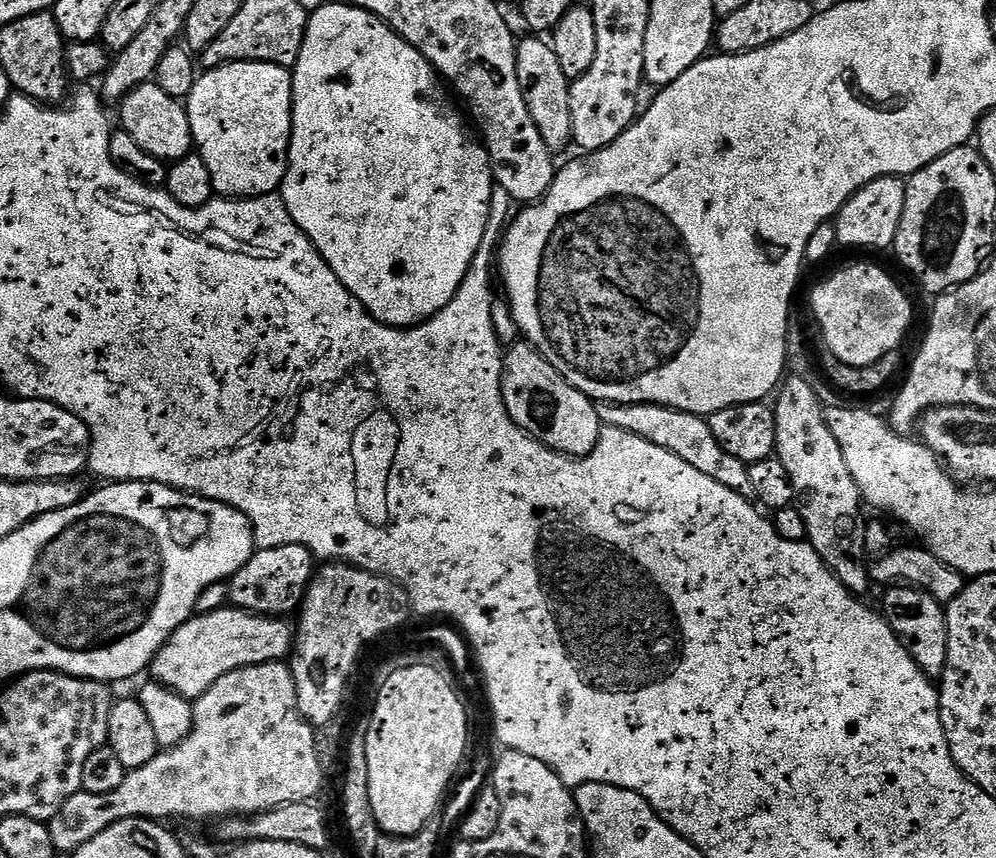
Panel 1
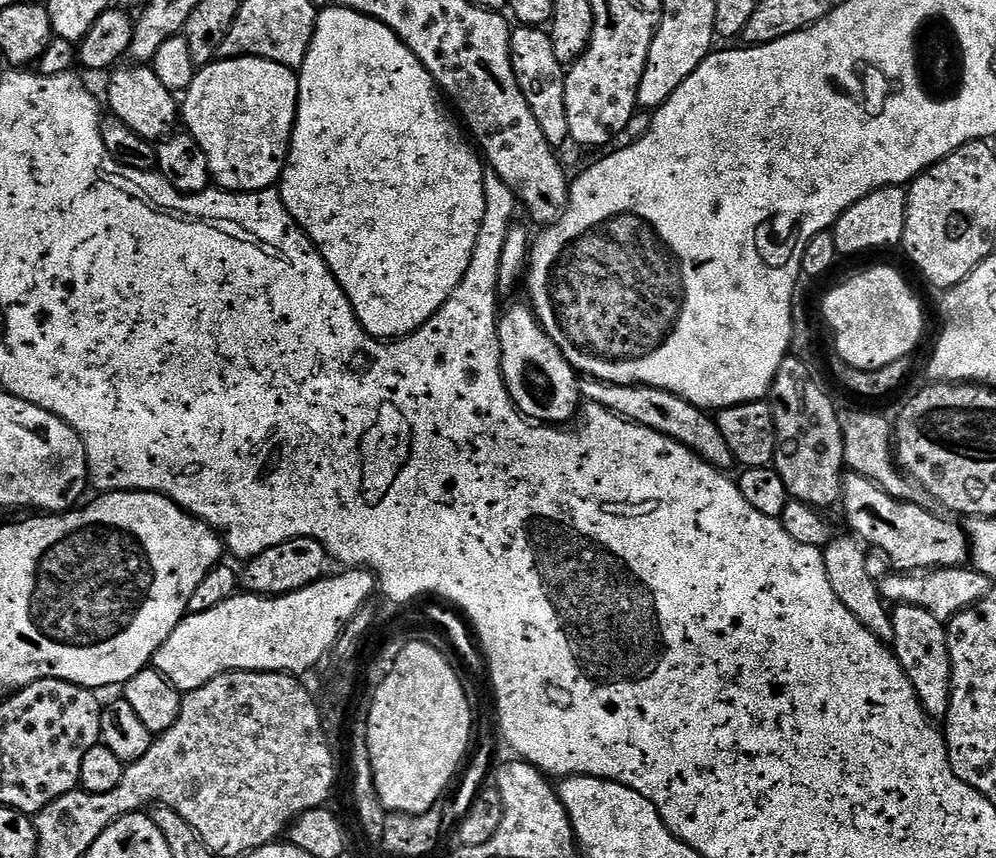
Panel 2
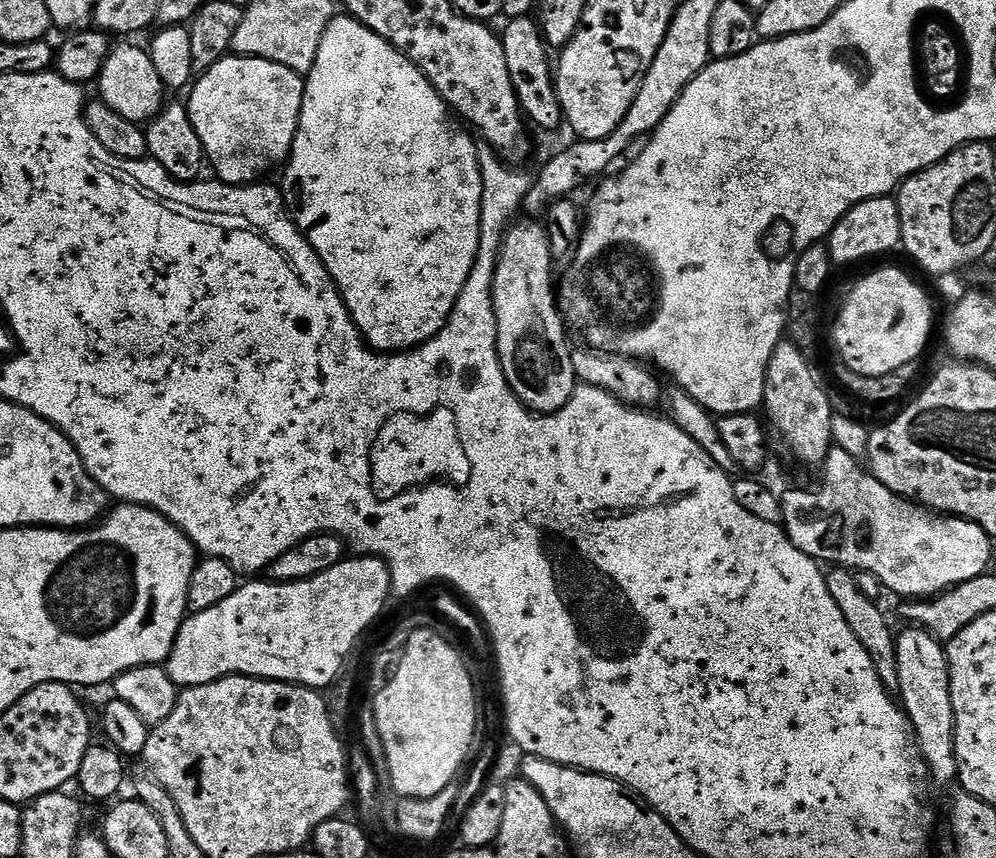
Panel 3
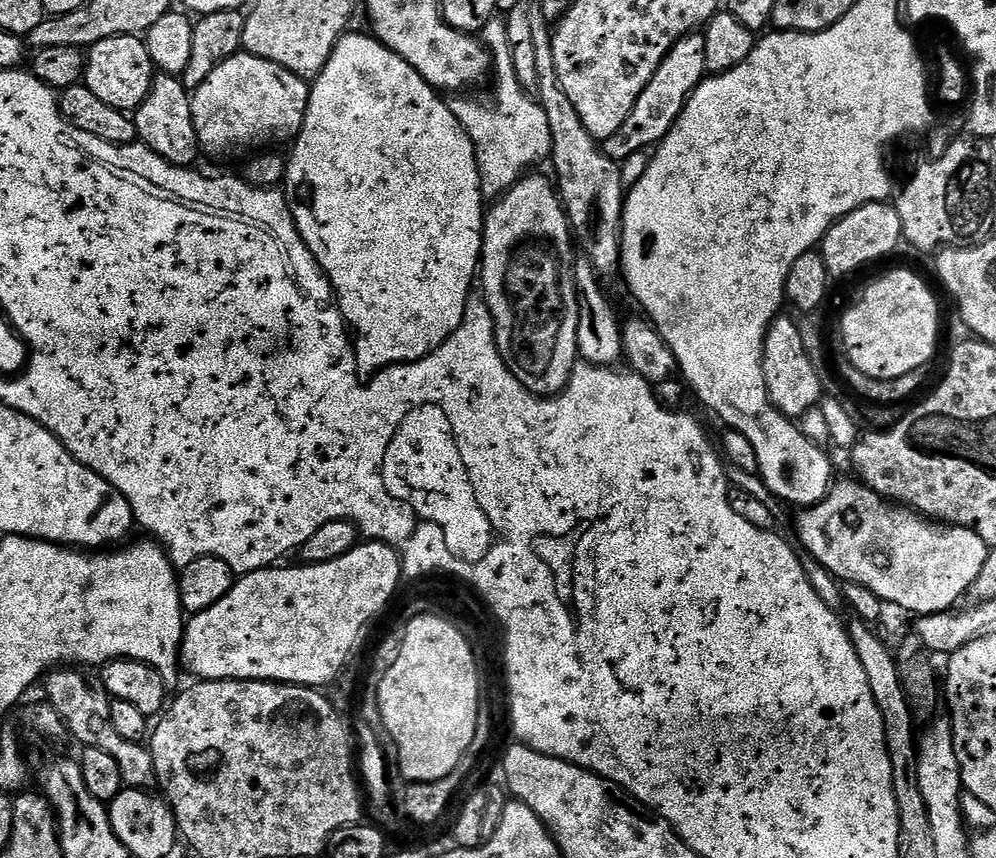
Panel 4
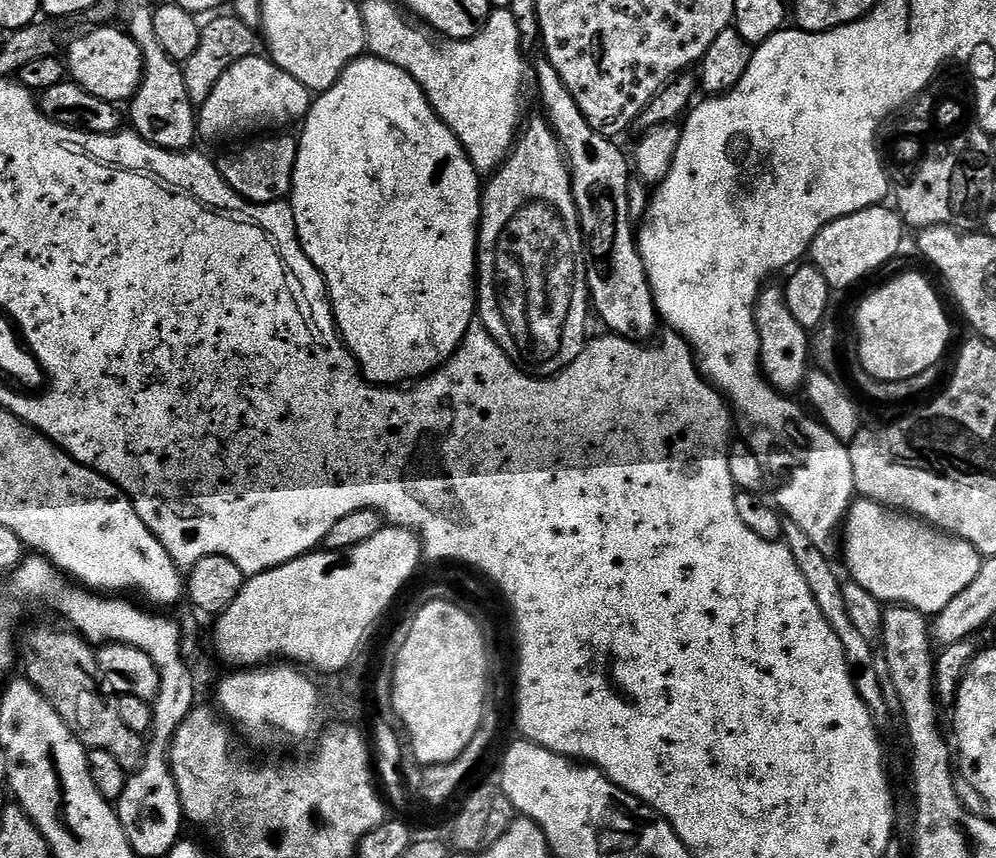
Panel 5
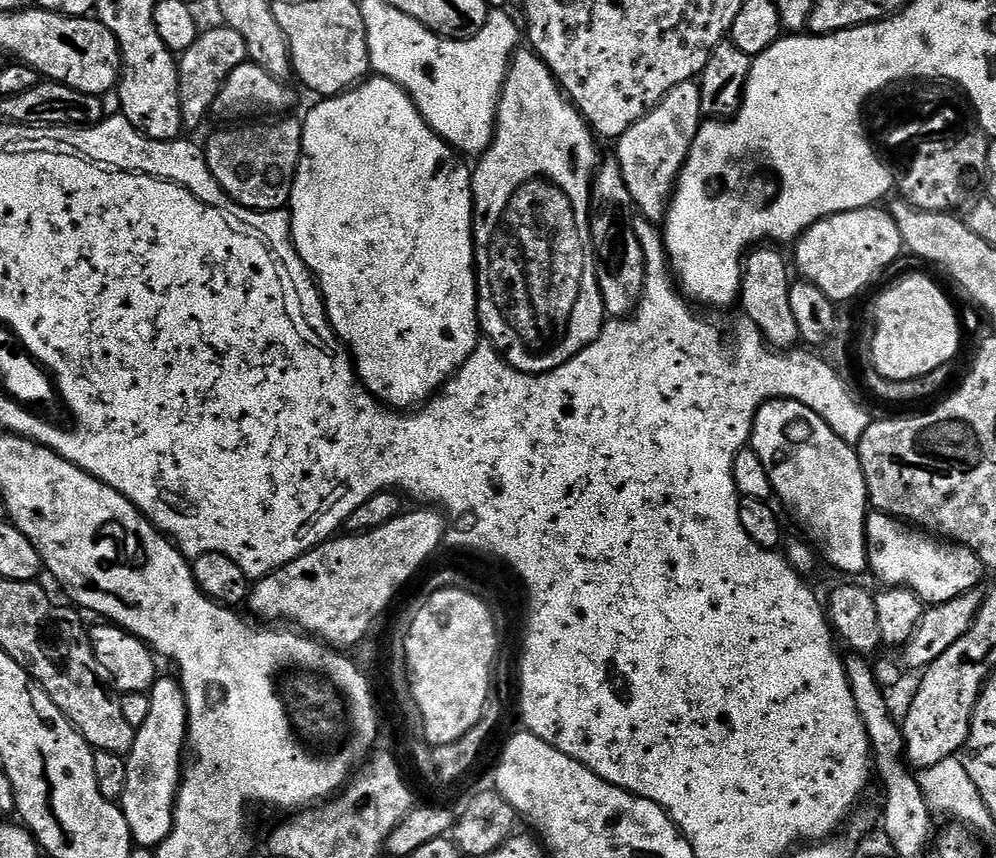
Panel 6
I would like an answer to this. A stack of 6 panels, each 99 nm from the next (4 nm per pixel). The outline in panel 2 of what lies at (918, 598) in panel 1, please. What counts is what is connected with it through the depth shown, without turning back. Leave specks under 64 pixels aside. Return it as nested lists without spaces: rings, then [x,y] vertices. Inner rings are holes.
[[[913,604],[895,605],[891,614],[894,638],[890,641],[890,647],[902,670],[906,670],[906,678],[910,678],[914,694],[918,694],[925,714],[933,722],[947,721],[952,697],[952,663],[945,621],[934,618],[930,610],[922,610],[920,606]]]

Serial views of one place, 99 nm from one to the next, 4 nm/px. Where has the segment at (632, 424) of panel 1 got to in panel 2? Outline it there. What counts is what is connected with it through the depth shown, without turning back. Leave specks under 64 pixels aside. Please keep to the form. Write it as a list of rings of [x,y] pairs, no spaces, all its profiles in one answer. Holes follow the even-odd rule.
[[[591,378],[580,380],[580,394],[587,403],[602,406],[624,420],[654,430],[686,446],[695,456],[704,459],[711,468],[732,470],[728,468],[737,467],[734,454],[730,454],[730,446],[726,443],[722,430],[718,430],[715,419],[705,409],[678,398],[678,394],[670,394],[666,390],[651,388],[645,384],[615,384]]]

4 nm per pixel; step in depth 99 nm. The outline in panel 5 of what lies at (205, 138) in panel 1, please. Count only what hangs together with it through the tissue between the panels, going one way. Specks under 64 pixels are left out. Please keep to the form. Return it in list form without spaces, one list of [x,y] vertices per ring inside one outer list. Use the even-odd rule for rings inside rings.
[[[253,54],[242,58],[242,62],[234,62],[234,66],[230,66],[230,70],[226,70],[226,74],[218,78],[218,86],[214,86],[210,98],[206,98],[206,102],[199,105],[198,132],[203,139],[205,136],[208,140],[228,140],[231,136],[248,136],[251,132],[272,134],[277,130],[288,130],[291,124],[299,125],[308,115],[313,99],[313,93],[309,92],[306,86],[302,86],[298,78],[286,74],[286,70],[279,68],[267,55]]]

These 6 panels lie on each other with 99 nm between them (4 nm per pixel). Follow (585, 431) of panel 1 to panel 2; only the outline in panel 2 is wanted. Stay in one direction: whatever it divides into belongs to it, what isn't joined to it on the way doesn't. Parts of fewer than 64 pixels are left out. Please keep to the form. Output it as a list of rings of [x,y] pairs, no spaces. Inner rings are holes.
[[[527,303],[515,304],[498,320],[500,365],[508,394],[516,403],[521,416],[529,421],[549,426],[567,425],[577,415],[582,404],[578,374],[572,369],[570,362],[566,362],[562,350],[558,350],[550,334],[546,334],[531,307]]]

